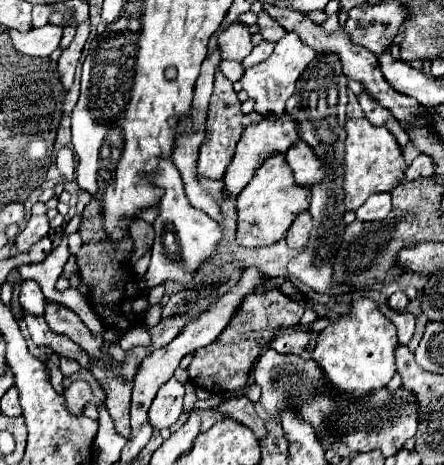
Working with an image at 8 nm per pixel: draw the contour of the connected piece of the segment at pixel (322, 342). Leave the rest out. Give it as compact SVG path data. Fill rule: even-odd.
M361 297L351 303L349 313L329 323L317 337L313 359L323 367L331 385L341 393L365 395L385 387L397 371L395 349L399 345L395 325L377 309L377 305Z

